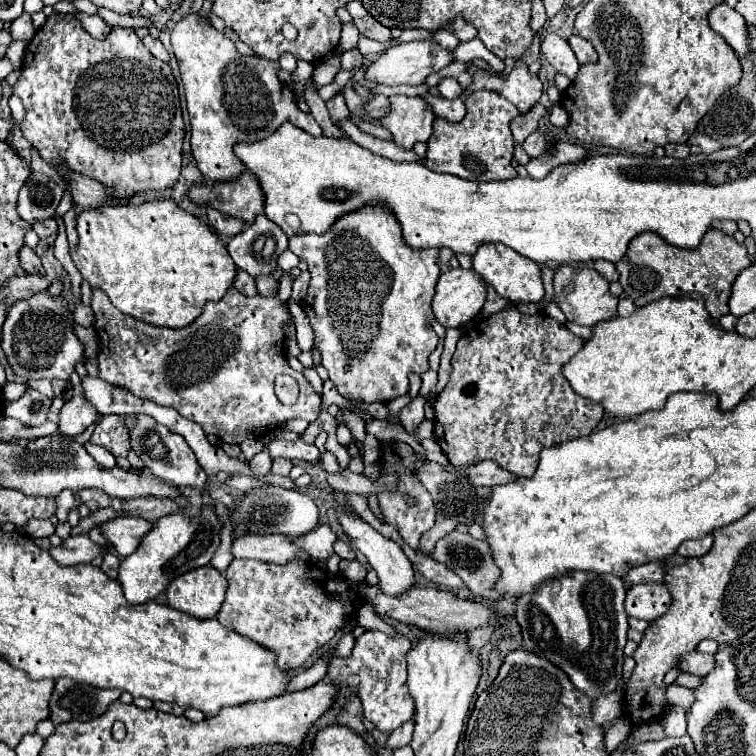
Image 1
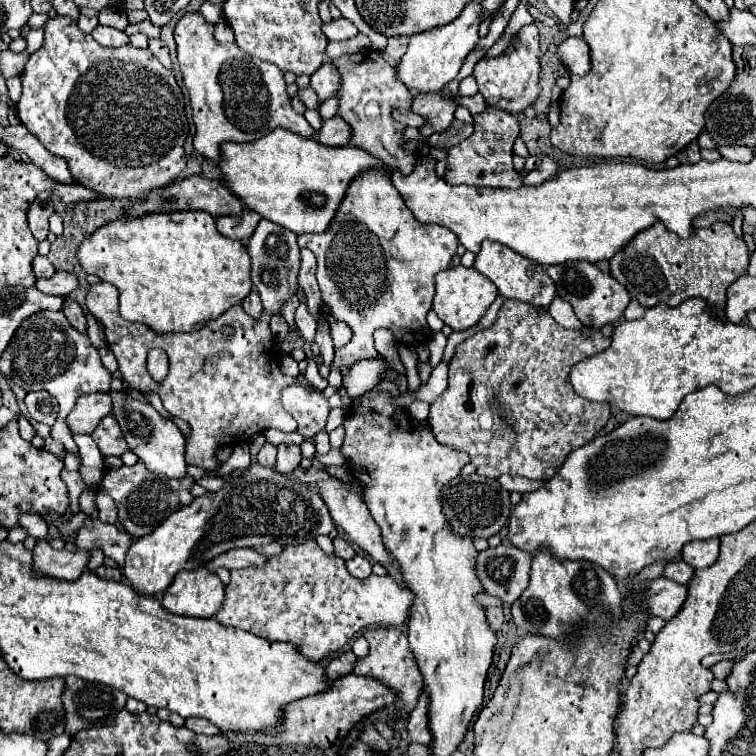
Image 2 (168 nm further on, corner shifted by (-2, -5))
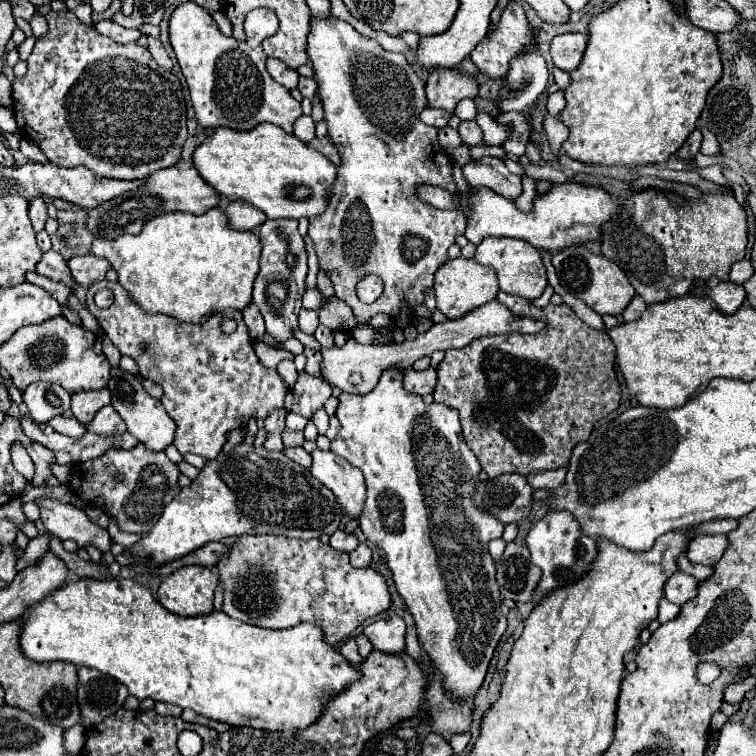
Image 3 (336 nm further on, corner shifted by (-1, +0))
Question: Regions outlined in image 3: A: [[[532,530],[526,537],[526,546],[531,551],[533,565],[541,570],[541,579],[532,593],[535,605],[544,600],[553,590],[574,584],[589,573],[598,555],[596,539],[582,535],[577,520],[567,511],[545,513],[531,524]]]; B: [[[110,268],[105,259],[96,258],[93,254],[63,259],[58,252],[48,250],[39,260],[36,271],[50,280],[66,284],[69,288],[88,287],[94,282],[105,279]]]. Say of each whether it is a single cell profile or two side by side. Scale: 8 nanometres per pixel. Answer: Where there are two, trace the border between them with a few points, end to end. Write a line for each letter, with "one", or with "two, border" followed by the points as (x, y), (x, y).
A: one
B: two, border (66, 259), (70, 277), (78, 285)

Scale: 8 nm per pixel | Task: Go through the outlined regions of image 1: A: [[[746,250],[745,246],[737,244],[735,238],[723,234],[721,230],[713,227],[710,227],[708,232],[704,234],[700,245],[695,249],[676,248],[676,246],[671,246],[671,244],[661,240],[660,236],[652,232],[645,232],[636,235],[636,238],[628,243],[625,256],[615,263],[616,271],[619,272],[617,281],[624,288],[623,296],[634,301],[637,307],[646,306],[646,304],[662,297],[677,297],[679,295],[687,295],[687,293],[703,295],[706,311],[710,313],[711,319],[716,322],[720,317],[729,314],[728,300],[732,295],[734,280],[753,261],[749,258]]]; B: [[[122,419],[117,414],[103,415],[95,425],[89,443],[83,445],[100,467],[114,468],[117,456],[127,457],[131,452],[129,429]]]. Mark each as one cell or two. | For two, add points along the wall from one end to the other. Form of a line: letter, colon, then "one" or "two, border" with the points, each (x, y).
A: one
B: two, border (89, 443), (105, 447), (115, 457)

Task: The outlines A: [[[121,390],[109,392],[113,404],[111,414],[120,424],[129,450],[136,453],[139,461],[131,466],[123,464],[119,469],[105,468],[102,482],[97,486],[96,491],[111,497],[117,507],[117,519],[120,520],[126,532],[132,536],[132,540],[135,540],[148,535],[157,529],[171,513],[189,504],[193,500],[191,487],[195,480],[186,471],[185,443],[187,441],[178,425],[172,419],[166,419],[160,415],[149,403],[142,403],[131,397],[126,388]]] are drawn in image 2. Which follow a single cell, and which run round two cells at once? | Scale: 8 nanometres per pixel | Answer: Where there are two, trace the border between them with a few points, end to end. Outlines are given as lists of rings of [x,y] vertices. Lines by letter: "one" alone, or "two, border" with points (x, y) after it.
A: two, border (139, 461), (150, 471), (165, 476), (179, 479), (187, 474)

